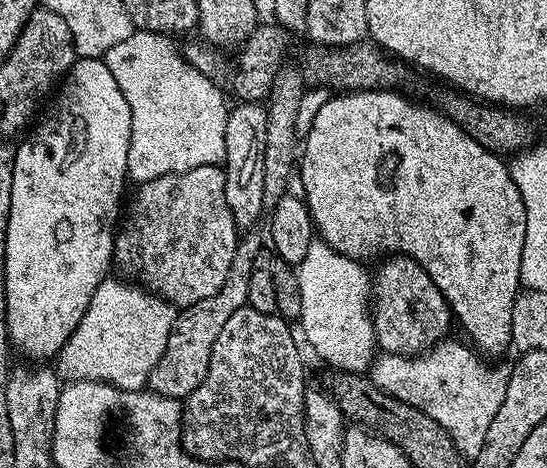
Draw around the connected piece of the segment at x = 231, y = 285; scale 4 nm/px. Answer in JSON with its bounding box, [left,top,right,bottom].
[149,231,263,399]

